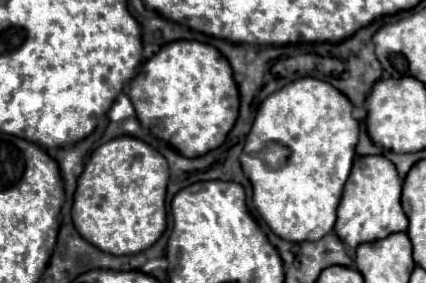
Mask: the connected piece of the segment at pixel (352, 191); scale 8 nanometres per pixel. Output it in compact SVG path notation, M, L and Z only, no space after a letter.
M368 155L356 157L350 177L344 185L340 205L338 205L338 219L334 225L334 233L346 247L356 249L362 243L384 239L392 233L400 233L408 229L408 217L400 205L400 191L402 181L398 177L396 167L384 155Z

